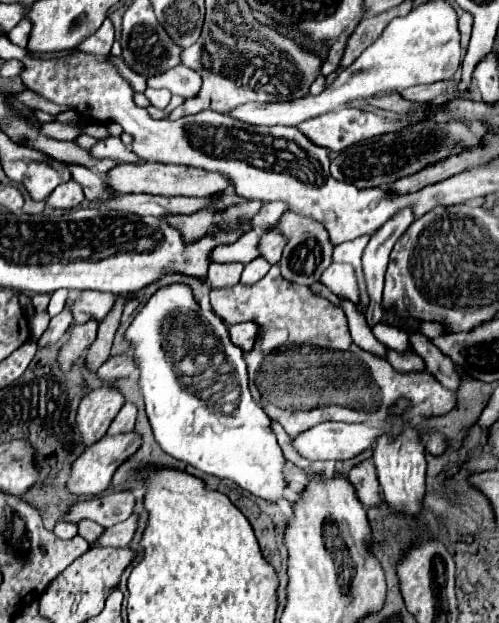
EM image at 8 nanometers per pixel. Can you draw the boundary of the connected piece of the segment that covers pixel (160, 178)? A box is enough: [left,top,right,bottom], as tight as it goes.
[108,163,232,197]

